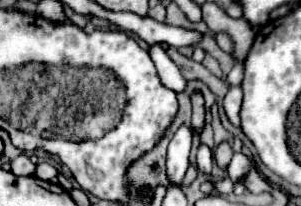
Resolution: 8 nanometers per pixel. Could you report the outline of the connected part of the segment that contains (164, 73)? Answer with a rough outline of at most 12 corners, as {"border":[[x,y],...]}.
{"border":[[161,45],[149,49],[161,83],[177,94],[187,81]]}

